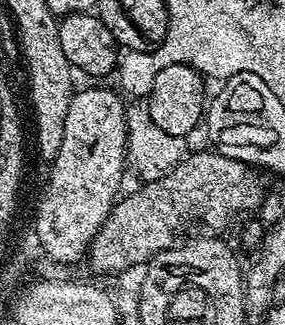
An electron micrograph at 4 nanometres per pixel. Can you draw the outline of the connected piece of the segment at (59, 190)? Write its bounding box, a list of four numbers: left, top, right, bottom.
[33,88,128,265]

